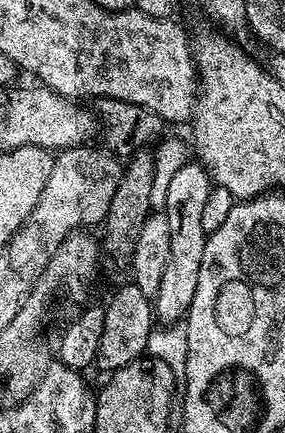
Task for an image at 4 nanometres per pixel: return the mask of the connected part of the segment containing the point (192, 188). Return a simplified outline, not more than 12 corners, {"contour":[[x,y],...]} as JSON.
{"contour":[[186,163],[167,183],[171,255],[151,306],[184,318],[199,287],[211,178]]}

